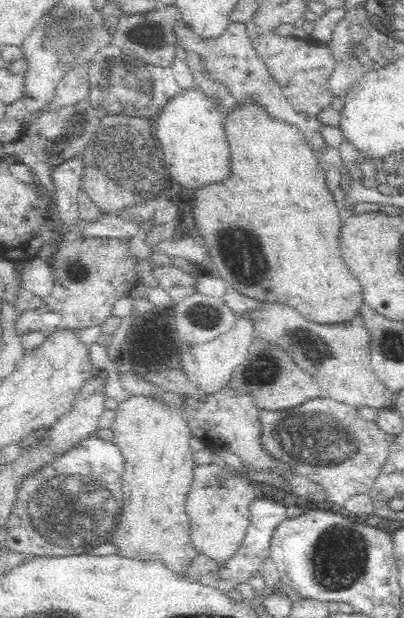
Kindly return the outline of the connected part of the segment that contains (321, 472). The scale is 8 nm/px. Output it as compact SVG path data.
M320 396L286 411L260 410L259 416L263 425L262 441L265 448L295 468L301 476L307 477L311 482L319 485L323 500L333 506L339 506L339 508L346 500L355 495L368 494L371 484L375 482L380 468L388 457L387 434L372 421L364 421L359 417L355 407L339 404L335 400L325 400Z

